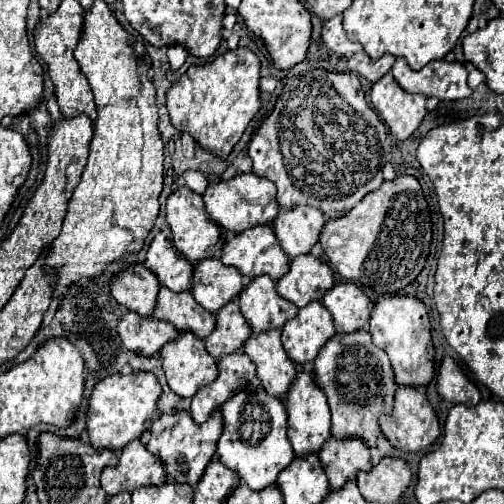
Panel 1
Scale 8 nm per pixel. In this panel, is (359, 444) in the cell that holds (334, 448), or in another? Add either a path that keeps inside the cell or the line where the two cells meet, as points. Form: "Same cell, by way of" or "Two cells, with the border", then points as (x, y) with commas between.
Same cell, by way of (340, 445)

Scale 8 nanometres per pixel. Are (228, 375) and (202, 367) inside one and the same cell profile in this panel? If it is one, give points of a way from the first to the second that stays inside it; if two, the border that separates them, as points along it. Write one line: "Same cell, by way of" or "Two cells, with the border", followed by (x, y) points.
Two cells, with the border (190, 398), (193, 398), (193, 395), (201, 387), (212, 383), (216, 379), (218, 375), (216, 360)

